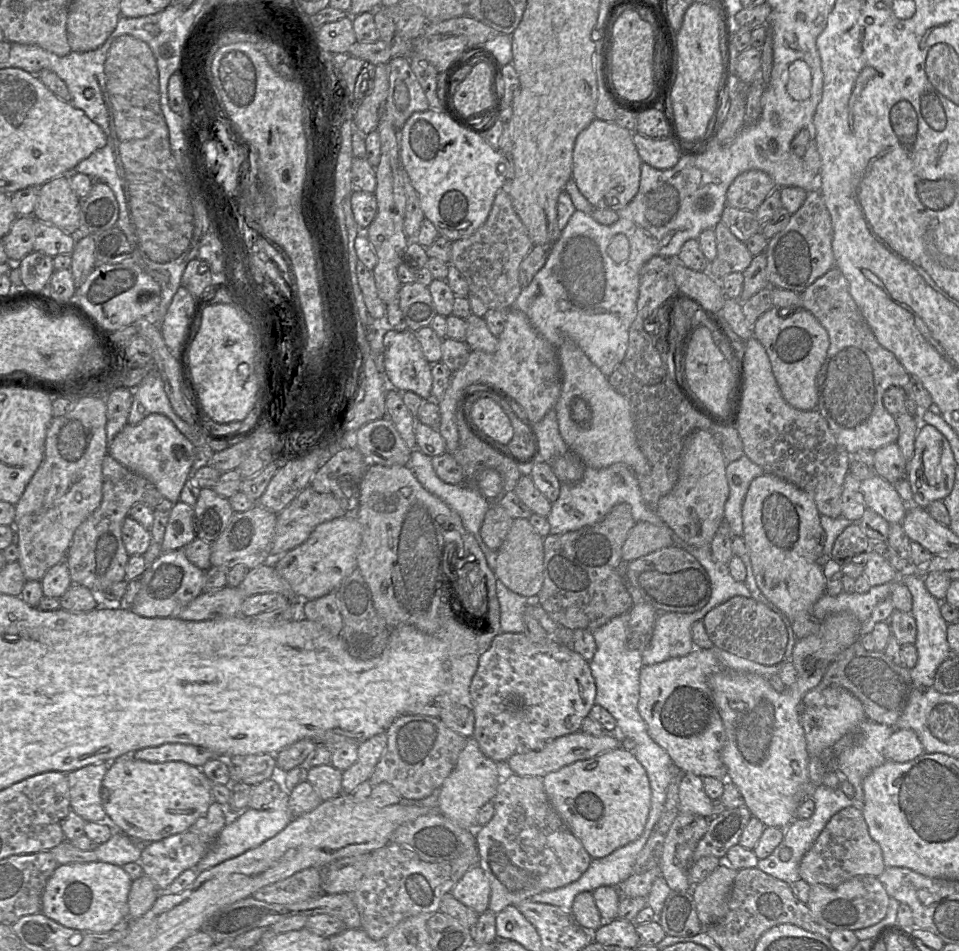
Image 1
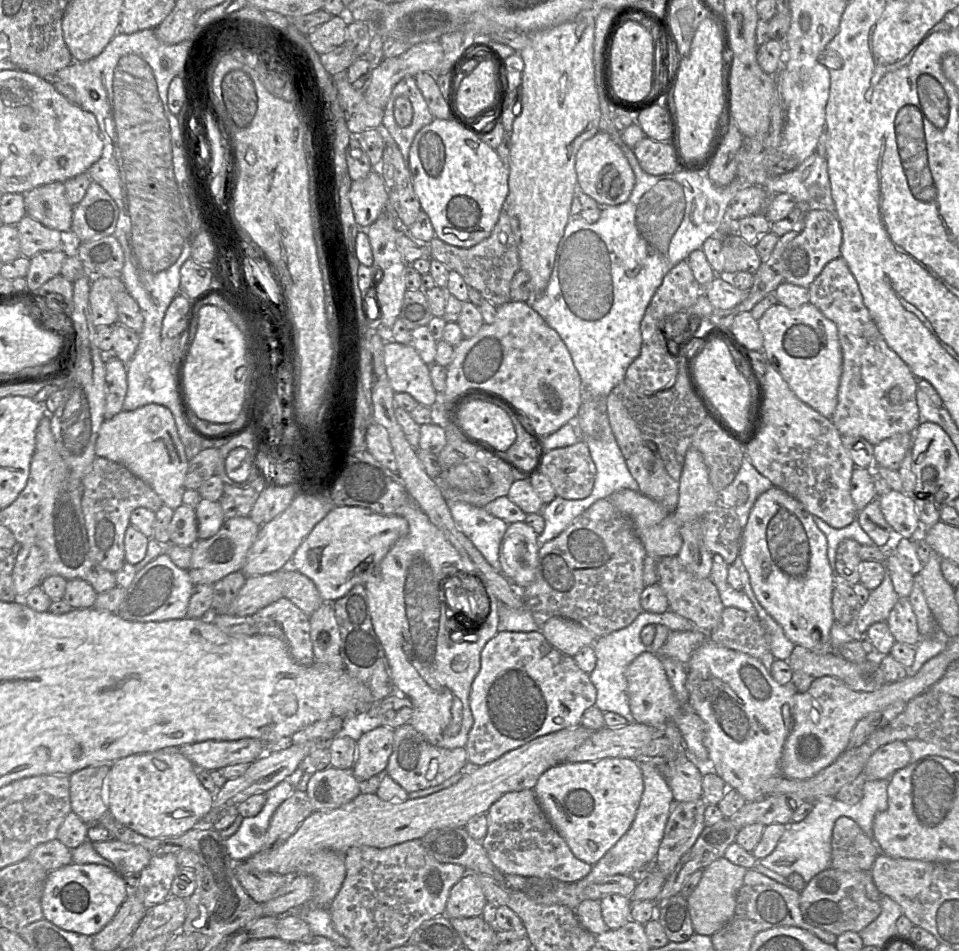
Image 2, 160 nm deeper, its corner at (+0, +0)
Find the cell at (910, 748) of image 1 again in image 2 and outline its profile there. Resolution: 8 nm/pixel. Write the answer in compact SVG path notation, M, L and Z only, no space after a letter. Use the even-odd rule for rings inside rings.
M894 741L877 749L868 759L863 780L889 779L896 771L910 764L910 751L905 742Z

